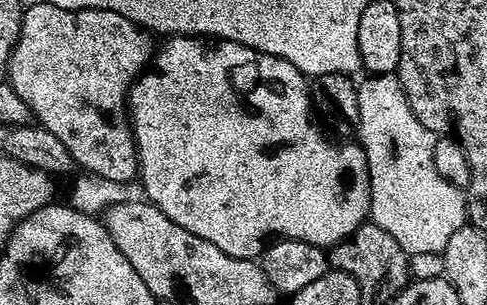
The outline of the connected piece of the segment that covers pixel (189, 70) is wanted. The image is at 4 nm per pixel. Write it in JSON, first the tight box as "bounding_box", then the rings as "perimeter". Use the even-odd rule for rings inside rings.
{"bounding_box":[127,36,371,259],"perimeter":[[[169,36],[162,42],[165,43],[162,46],[160,43],[151,59],[151,65],[129,90],[127,113],[133,127],[133,143],[137,146],[139,183],[145,189],[144,197],[157,206],[163,216],[175,220],[179,228],[187,228],[187,232],[195,232],[195,236],[211,240],[211,244],[215,244],[219,252],[227,252],[227,256],[251,259],[264,254],[266,246],[274,240],[283,238],[294,238],[322,248],[332,248],[365,225],[371,204],[369,165],[365,159],[365,149],[356,141],[332,142],[317,127],[318,119],[315,117],[310,83],[306,75],[295,68],[295,64],[287,64],[287,60],[279,56],[264,54],[238,42],[206,40],[200,36]]]}

